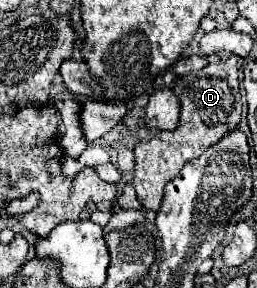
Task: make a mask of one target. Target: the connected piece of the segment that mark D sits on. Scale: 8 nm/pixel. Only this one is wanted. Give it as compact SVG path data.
M229 55L225 61L207 63L203 69L193 71L189 75L177 77L173 93L179 97L181 103L181 117L175 131L163 131L155 135L147 143L139 143L135 147L135 173L133 173L133 187L137 191L137 199L147 209L157 211L163 187L179 175L185 163L197 159L207 147L217 143L223 135L233 131L241 119L241 95L239 95L239 81L237 71L241 67L241 57Z

